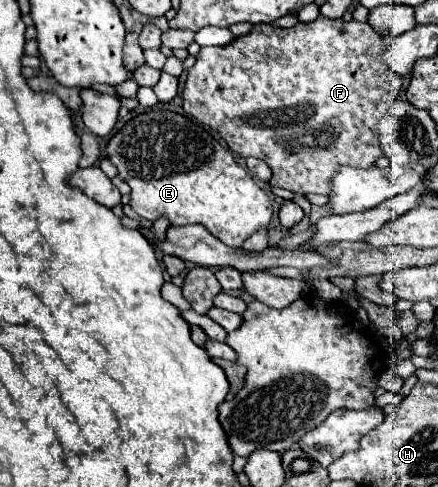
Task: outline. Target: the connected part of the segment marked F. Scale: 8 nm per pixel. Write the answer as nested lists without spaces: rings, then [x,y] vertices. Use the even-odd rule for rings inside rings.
[[[319,16],[313,22],[297,22],[293,28],[277,28],[275,24],[255,24],[253,30],[247,36],[239,36],[233,42],[229,42],[227,46],[202,47],[197,54],[197,62],[189,68],[187,72],[187,84],[183,88],[183,110],[187,114],[191,114],[197,122],[207,124],[211,130],[219,132],[219,136],[227,142],[227,146],[237,152],[239,156],[253,156],[263,160],[273,176],[269,180],[271,186],[275,188],[285,188],[291,192],[299,192],[299,194],[323,194],[329,196],[331,192],[331,180],[337,174],[337,168],[341,166],[353,166],[353,168],[371,168],[375,164],[375,160],[381,156],[381,148],[379,148],[379,138],[377,132],[373,130],[375,120],[379,120],[381,116],[385,116],[385,112],[389,112],[391,102],[399,96],[401,84],[403,80],[391,72],[389,68],[385,68],[385,64],[381,62],[381,54],[385,52],[385,48],[389,46],[389,36],[381,36],[377,34],[369,24],[361,24],[357,20],[345,22],[343,18],[337,20],[329,20],[325,16]]]

